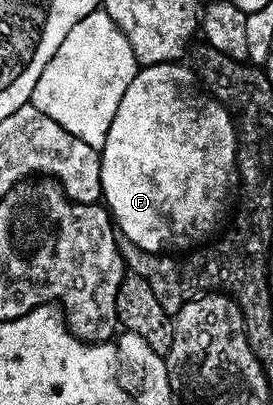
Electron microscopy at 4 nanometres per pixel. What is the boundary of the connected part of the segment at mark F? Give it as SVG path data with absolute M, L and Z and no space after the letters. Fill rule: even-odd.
M174 62L168 64L148 64L135 71L132 82L124 90L120 104L116 106L116 118L112 118L112 126L108 126L106 141L100 149L102 169L102 200L108 209L117 231L128 234L136 246L145 252L159 254L182 254L187 250L197 249L205 245L219 231L218 223L226 212L226 203L231 203L232 189L236 184L236 165L238 162L238 129L234 126L234 118L219 100L214 99L209 92L200 90L196 76L185 63L178 62L178 114L174 114Z

